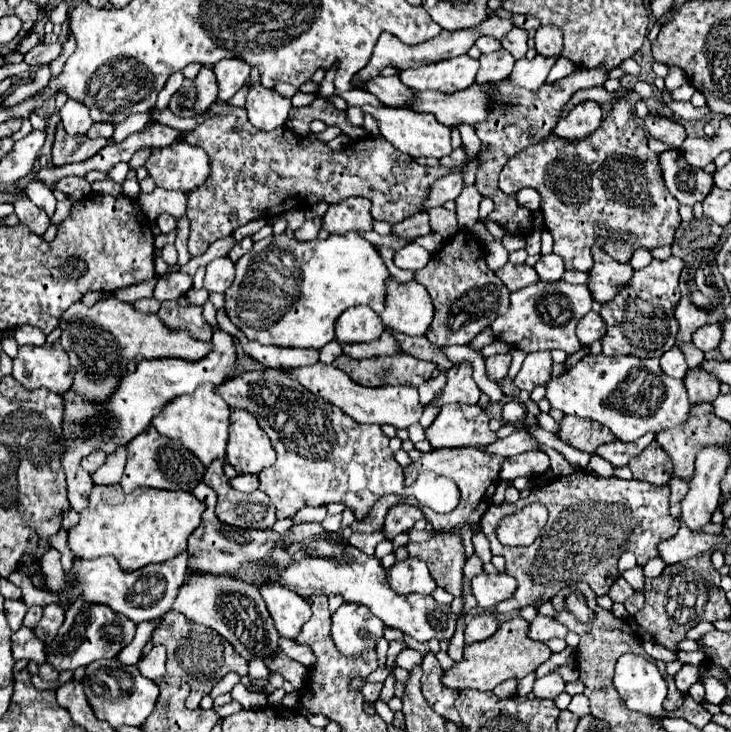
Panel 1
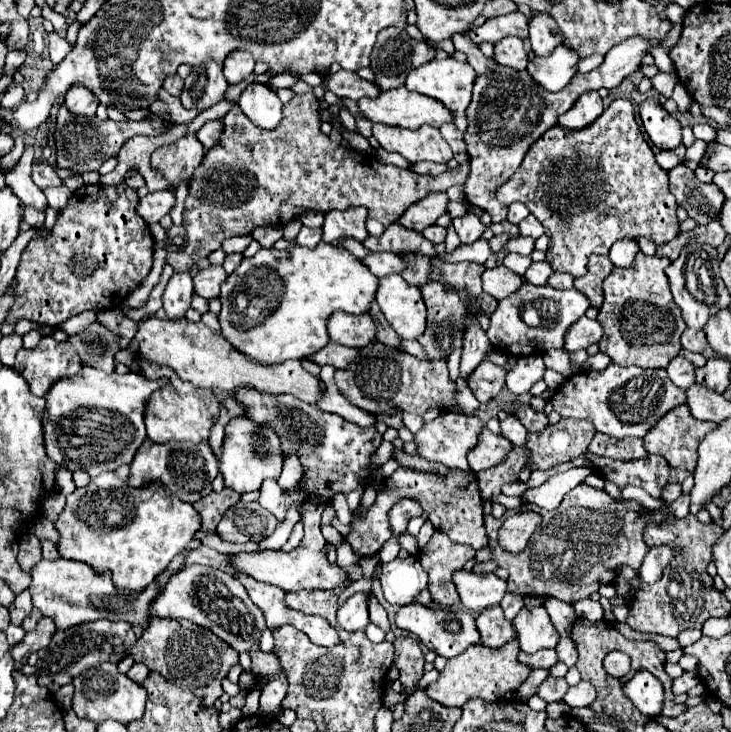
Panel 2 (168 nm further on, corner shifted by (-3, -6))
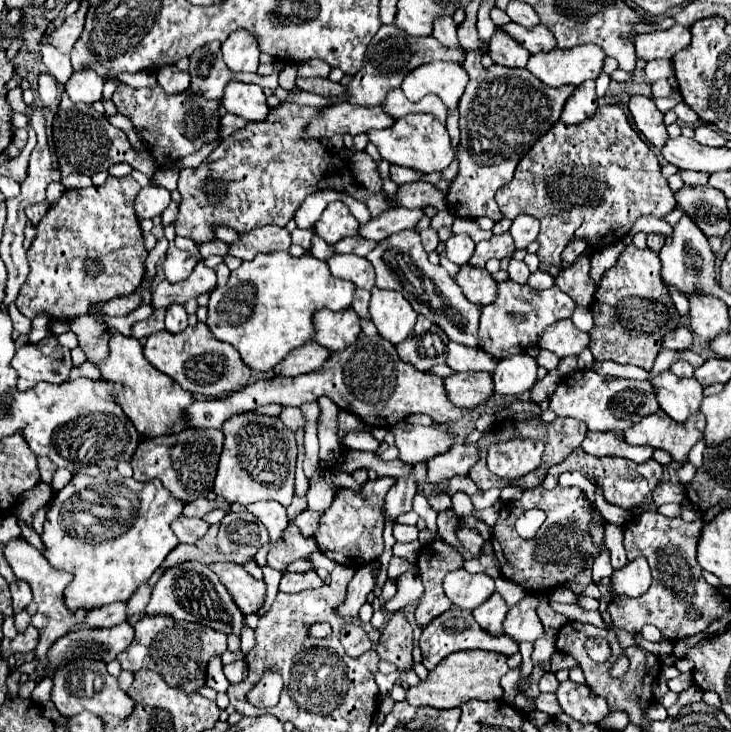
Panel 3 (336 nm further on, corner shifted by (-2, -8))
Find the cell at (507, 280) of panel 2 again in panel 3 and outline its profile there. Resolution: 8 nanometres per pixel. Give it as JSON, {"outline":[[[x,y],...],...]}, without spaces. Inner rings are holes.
{"outline":[[[463,265],[459,275],[455,277],[457,285],[461,287],[463,295],[471,303],[493,303],[497,295],[497,281],[487,269],[477,269],[471,265]]]}

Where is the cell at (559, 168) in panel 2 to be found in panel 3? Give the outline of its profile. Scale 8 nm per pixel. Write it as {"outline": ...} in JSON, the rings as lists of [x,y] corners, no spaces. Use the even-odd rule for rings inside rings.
{"outline":[[[603,105],[593,117],[579,125],[565,125],[557,121],[519,161],[513,181],[503,185],[495,199],[503,217],[515,219],[521,213],[529,213],[541,221],[537,257],[541,263],[555,267],[563,267],[561,255],[571,239],[583,239],[587,243],[587,251],[595,253],[615,241],[621,241],[641,215],[665,219],[675,209],[673,191],[667,179],[661,175],[655,153],[645,141],[641,141],[619,105]]]}

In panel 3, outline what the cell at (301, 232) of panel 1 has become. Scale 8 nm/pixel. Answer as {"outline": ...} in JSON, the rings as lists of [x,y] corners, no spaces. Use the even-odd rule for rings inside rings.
{"outline":[[[295,229],[293,233],[291,233],[291,237],[293,237],[293,243],[297,243],[297,245],[301,245],[305,251],[309,251],[311,249],[311,239],[313,239],[313,229],[307,229],[307,231],[303,231],[303,229]]]}

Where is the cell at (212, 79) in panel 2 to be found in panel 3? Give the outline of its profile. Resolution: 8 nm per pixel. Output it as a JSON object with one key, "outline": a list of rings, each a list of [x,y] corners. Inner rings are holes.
{"outline":[[[207,43],[191,55],[189,65],[191,87],[189,95],[203,95],[205,99],[219,101],[227,83],[259,83],[262,88],[277,89],[277,71],[269,76],[249,75],[249,73],[231,73],[221,57],[221,43]]]}

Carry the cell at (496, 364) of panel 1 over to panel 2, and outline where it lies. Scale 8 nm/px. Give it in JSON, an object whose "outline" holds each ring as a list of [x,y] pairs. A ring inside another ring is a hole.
{"outline":[[[482,361],[470,375],[468,375],[468,387],[474,393],[474,397],[480,403],[486,403],[490,399],[494,399],[502,387],[504,387],[504,377],[506,377],[506,369],[490,363],[490,361]]]}

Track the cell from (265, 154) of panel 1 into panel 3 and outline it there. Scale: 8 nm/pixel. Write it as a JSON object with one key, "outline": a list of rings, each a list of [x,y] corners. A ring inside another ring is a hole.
{"outline":[[[281,103],[271,109],[269,117],[263,123],[249,123],[243,127],[243,131],[235,131],[233,135],[225,137],[223,143],[195,169],[181,169],[179,177],[179,193],[183,201],[179,203],[179,215],[175,221],[175,231],[177,235],[193,239],[197,245],[203,245],[207,241],[215,239],[215,225],[225,225],[235,229],[237,233],[247,233],[263,225],[279,225],[285,227],[287,221],[293,219],[295,211],[303,203],[307,195],[311,195],[317,189],[335,189],[339,193],[347,193],[353,199],[361,201],[367,205],[371,217],[379,217],[383,211],[395,209],[395,207],[447,207],[445,203],[445,193],[441,193],[433,183],[417,181],[417,183],[405,183],[397,191],[397,201],[393,201],[385,191],[371,193],[365,189],[349,169],[349,163],[343,161],[343,157],[327,149],[319,139],[305,139],[307,125],[311,119],[317,119],[321,113],[319,107],[303,107],[295,103]]]}

